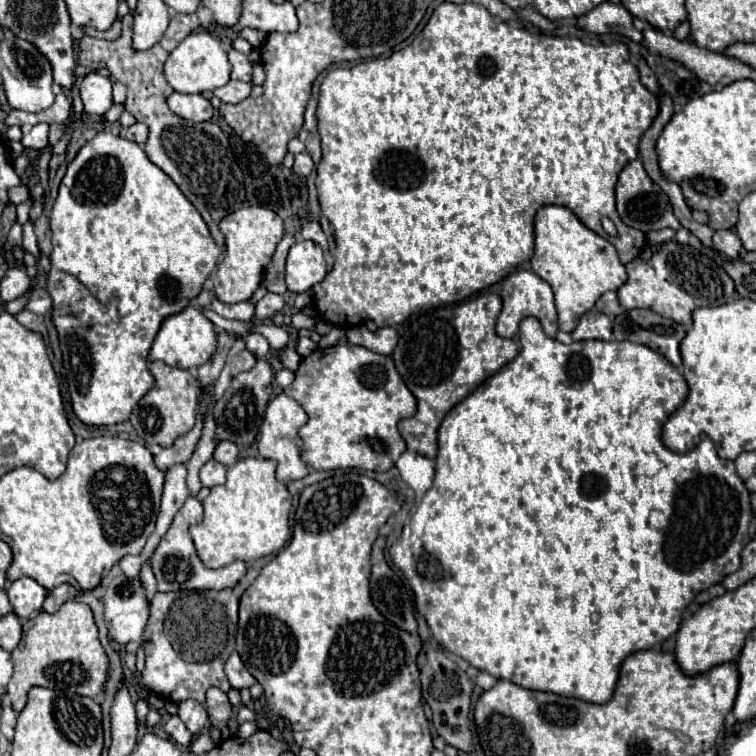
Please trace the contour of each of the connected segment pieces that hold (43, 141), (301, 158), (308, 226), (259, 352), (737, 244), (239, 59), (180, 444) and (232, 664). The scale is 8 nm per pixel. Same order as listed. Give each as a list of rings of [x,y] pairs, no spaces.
[[[35,124],[27,134],[23,134],[21,144],[31,150],[41,150],[47,146],[47,132],[49,132],[47,124]]]
[[[307,152],[297,154],[297,156],[295,156],[293,172],[299,172],[301,176],[309,176],[309,174],[311,174],[311,170],[313,170],[313,160],[311,160],[311,156],[309,156]]]
[[[305,220],[303,222],[303,226],[301,226],[301,238],[317,242],[327,252],[327,240],[325,240],[325,234],[323,234],[323,230],[321,230],[321,226],[319,226],[317,220]]]
[[[251,332],[245,336],[245,344],[247,344],[247,350],[253,352],[257,358],[265,358],[269,354],[269,342],[263,334],[257,334],[257,332]]]
[[[717,230],[717,232],[713,234],[713,246],[715,246],[719,252],[727,254],[729,258],[739,256],[739,250],[743,248],[739,236],[737,236],[733,230]]]
[[[229,50],[229,62],[233,66],[233,72],[231,72],[231,78],[233,80],[241,80],[241,82],[247,82],[251,84],[251,78],[253,78],[253,66],[249,62],[249,58],[237,50]]]
[[[197,414],[197,422],[195,422],[193,430],[187,432],[185,436],[181,436],[181,438],[177,438],[173,446],[165,448],[159,456],[155,456],[155,464],[161,470],[167,470],[173,464],[187,462],[189,456],[193,456],[193,452],[197,448],[197,442],[201,440],[201,432],[203,432],[203,420],[201,420],[201,414]]]
[[[233,650],[231,656],[229,656],[229,660],[225,662],[225,674],[227,674],[229,682],[231,682],[231,688],[235,688],[235,690],[249,688],[249,686],[255,684],[255,678],[253,678],[253,676],[247,672],[247,668],[243,666],[237,650]]]

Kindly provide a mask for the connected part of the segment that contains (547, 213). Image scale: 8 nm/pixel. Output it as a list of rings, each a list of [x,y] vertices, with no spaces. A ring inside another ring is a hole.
[[[543,206],[537,210],[531,270],[553,288],[559,312],[559,330],[563,332],[571,332],[577,326],[577,320],[595,306],[599,296],[609,290],[619,290],[627,280],[625,266],[619,262],[613,244],[589,230],[565,206]]]

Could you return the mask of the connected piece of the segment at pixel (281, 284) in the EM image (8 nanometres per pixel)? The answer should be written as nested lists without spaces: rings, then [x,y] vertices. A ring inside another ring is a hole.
[[[285,234],[283,240],[277,246],[277,252],[271,260],[271,264],[265,270],[265,286],[269,292],[277,292],[283,294],[287,290],[285,286],[285,260],[287,260],[287,252],[289,248],[297,242],[295,234]]]

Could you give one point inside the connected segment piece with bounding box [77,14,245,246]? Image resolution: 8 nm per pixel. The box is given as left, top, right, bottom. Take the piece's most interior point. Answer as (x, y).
(197, 157)

